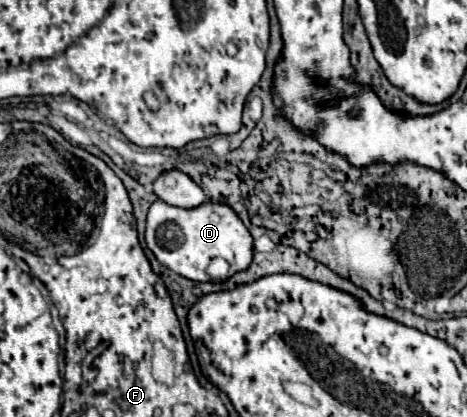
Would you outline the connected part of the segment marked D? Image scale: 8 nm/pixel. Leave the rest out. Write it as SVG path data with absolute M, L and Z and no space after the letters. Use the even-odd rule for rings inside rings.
M156 200L148 210L144 238L146 246L162 266L194 282L208 282L206 266L212 256L222 256L230 264L230 276L246 270L254 258L254 244L248 228L234 210L220 202L204 202L198 210L182 210Z

